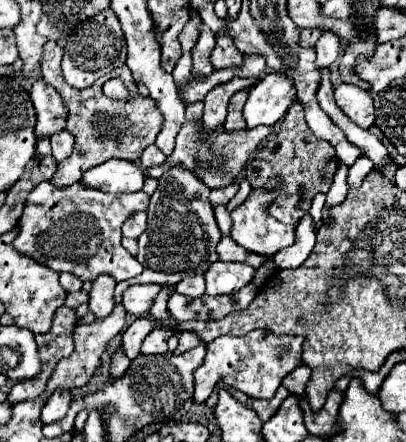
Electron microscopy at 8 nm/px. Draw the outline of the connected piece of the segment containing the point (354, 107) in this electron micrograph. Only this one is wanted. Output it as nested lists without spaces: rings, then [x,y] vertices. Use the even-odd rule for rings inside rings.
[[[341,83],[335,89],[335,101],[341,111],[347,113],[347,117],[361,125],[361,127],[371,127],[375,121],[375,109],[373,109],[373,99],[367,91],[359,89],[357,85],[345,85]]]

